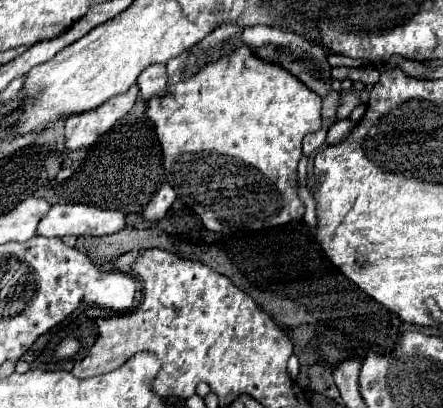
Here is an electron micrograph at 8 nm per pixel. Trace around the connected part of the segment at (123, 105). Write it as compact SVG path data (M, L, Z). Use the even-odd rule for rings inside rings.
M138 87L128 89L120 97L110 97L100 109L92 109L92 113L80 113L80 117L68 117L64 125L66 133L66 149L78 151L90 147L100 135L110 131L116 121L120 121L134 105L138 97Z

